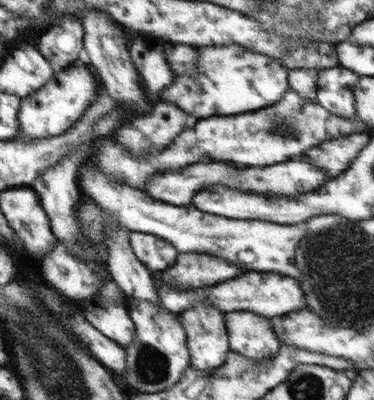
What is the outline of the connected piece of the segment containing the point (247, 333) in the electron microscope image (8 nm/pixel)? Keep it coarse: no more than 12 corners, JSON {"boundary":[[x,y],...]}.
{"boundary":[[251,311],[225,313],[230,347],[248,359],[281,349],[274,324]]}

